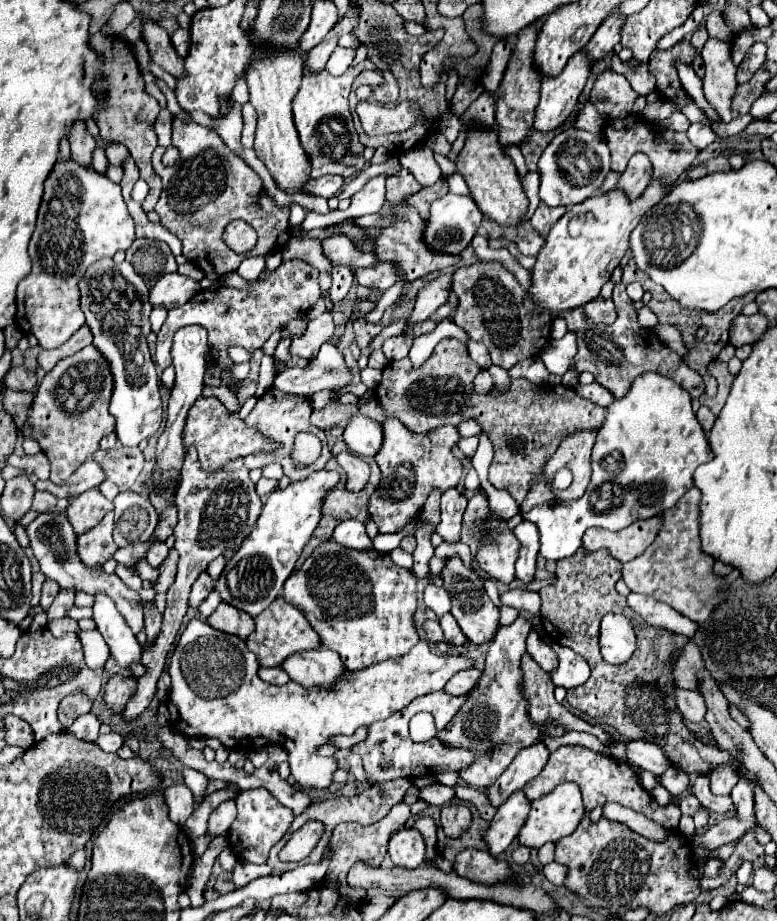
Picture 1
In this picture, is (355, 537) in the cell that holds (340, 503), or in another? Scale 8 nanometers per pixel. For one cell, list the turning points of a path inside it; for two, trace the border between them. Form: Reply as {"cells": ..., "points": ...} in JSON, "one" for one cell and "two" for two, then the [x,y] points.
{"cells":"two","points":[[332,541],[334,529],[341,522],[350,519],[357,519],[359,520],[359,522],[365,524]]}

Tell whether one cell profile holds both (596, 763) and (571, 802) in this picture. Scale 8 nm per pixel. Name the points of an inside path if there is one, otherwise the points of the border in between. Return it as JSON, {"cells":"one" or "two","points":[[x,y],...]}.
{"cells":"two","points":[[532,801],[546,796],[563,782],[574,782],[581,789],[587,813]]}

